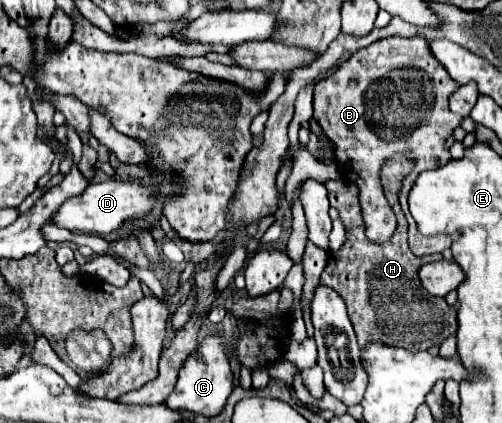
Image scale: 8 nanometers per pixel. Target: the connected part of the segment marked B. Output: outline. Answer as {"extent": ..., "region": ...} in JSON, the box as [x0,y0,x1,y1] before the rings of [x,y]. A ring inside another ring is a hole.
{"extent":[314,37,462,257],"region":[[[390,37],[380,39],[366,49],[356,51],[330,79],[320,81],[314,87],[314,119],[320,123],[324,135],[334,145],[336,153],[336,165],[344,179],[354,181],[354,173],[380,173],[386,159],[394,157],[396,153],[406,153],[410,159],[414,159],[412,173],[404,179],[402,191],[400,191],[400,207],[408,219],[408,235],[410,235],[410,251],[418,257],[430,255],[430,253],[442,253],[444,249],[450,249],[452,239],[448,235],[434,235],[424,237],[408,211],[408,193],[414,185],[414,179],[426,171],[426,169],[438,169],[450,161],[450,153],[446,149],[446,139],[452,135],[456,127],[460,127],[462,117],[456,113],[450,113],[448,109],[448,97],[458,89],[458,83],[448,75],[448,71],[434,59],[430,45],[422,37]]]}

